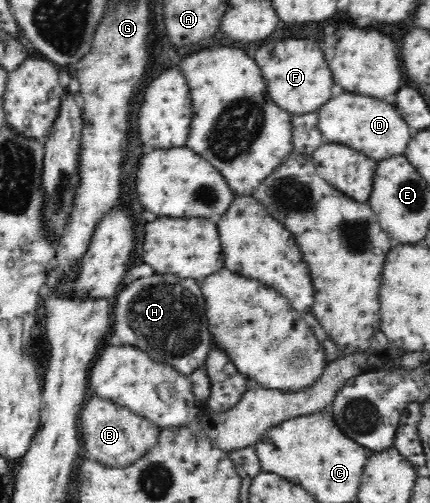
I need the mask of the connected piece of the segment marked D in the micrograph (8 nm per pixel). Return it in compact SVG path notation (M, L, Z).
M344 91L320 107L318 117L318 128L326 142L346 144L377 162L403 155L413 136L411 127L392 101L371 95Z

